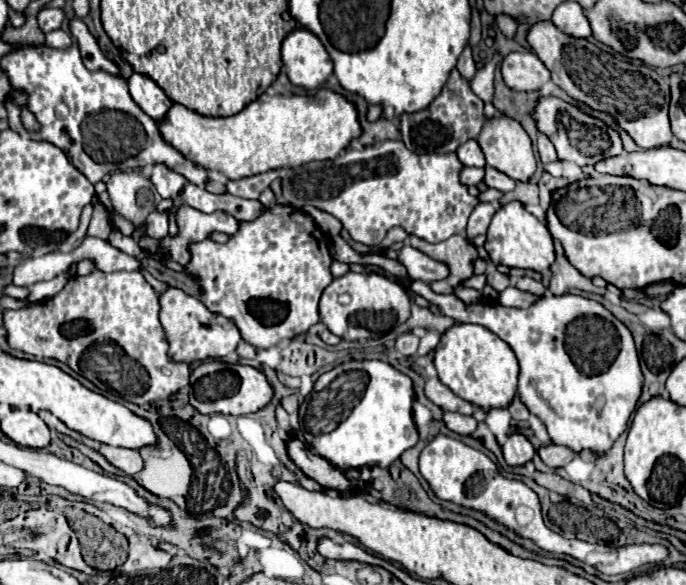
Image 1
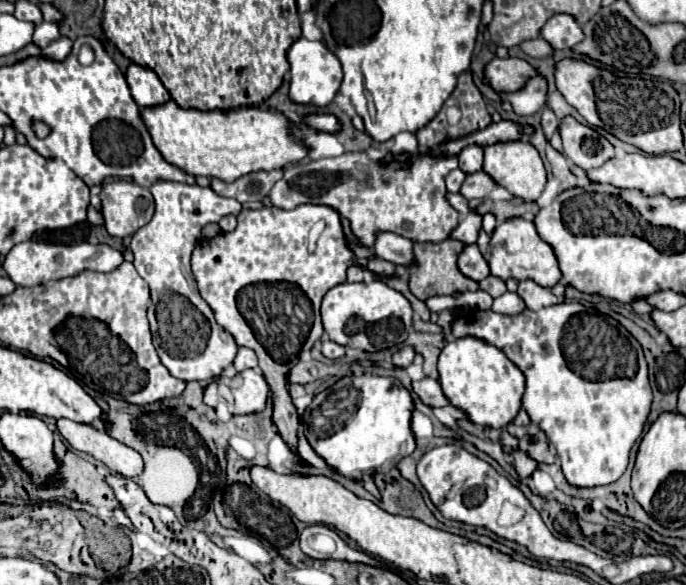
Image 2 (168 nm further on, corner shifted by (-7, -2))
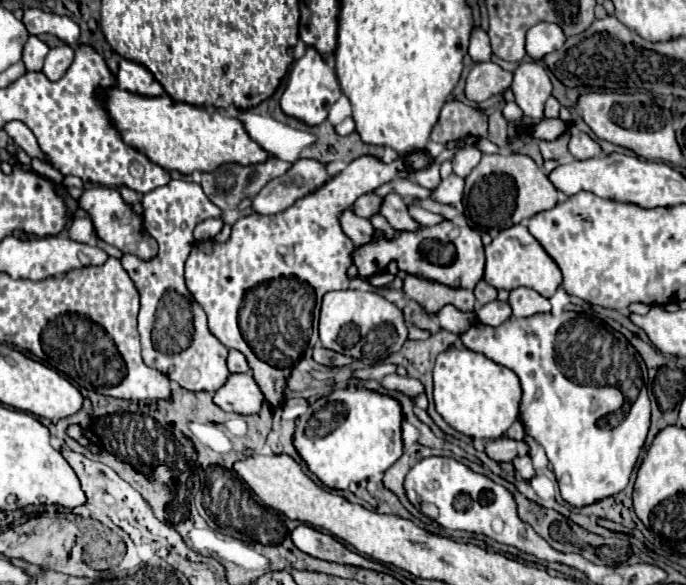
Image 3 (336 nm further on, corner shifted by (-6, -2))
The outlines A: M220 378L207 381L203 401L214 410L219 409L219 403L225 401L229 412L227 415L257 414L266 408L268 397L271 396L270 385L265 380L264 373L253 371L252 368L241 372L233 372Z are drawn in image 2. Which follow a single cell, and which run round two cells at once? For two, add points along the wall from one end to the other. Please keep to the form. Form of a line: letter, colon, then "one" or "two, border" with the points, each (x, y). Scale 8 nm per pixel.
A: one

